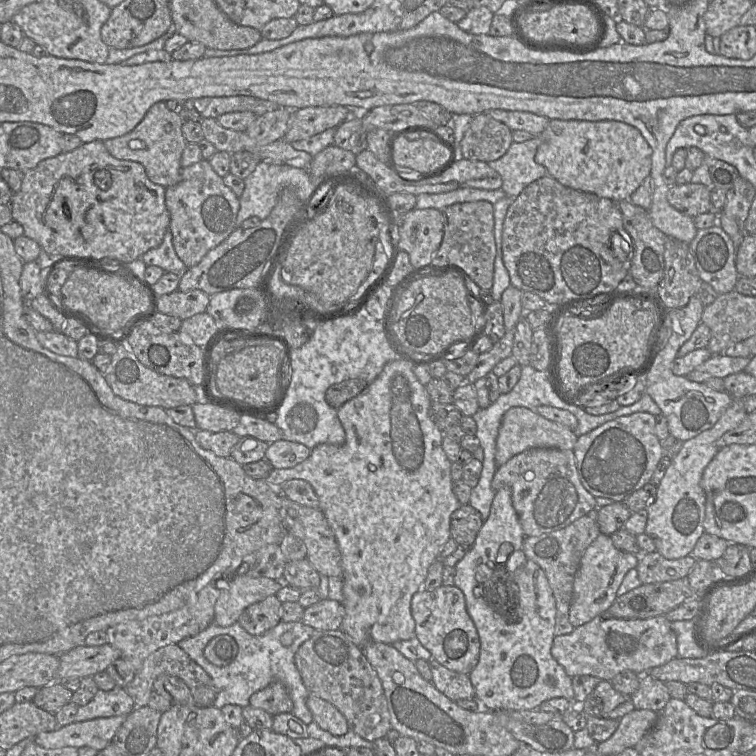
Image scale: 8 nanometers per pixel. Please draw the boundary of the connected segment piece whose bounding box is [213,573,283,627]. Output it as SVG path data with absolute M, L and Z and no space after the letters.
M243 573L231 576L216 601L213 623L221 627L235 624L247 607L268 596L276 596L282 586L283 581L267 577L251 577Z

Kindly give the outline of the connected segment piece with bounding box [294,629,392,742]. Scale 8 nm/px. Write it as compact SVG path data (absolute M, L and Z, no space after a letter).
M341 630L316 631L297 650L295 665L311 695L334 705L346 718L348 730L373 742L392 730L390 712L381 680L364 655Z

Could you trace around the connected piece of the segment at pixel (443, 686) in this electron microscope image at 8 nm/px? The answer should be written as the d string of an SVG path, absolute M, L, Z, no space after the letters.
M432 657L429 660L433 685L452 701L475 698L469 675L449 670Z

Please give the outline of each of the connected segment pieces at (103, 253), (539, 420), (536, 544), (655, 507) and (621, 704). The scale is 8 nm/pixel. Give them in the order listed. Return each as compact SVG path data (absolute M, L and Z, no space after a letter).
M101 140L42 160L23 174L19 191L13 193L10 208L13 220L22 225L23 235L36 241L43 251L97 262L128 263L158 247L169 230L170 214L165 203L166 188L152 182L144 166L136 161L112 156Z
M512 407L503 416L496 441L497 468L513 456L530 448L558 448L573 450L578 436L568 427L548 420L526 407Z
M598 509L591 510L562 529L524 538L522 544L524 554L542 568L555 598L555 636L569 634L575 628L569 622L573 582L585 550L600 534L597 523L597 511Z
M732 399L716 424L694 438L683 442L683 446L671 462L657 485L654 498L646 507L645 533L652 538L656 551L666 559L678 559L690 555L704 533L706 496L701 479L706 466L717 454L717 440L727 431L734 429L746 417L743 399Z
M601 680L593 691L580 704L587 716L603 719L620 719L633 711L631 695L616 691L610 681Z

